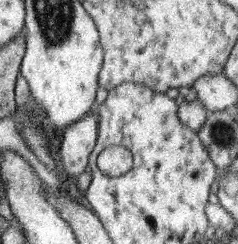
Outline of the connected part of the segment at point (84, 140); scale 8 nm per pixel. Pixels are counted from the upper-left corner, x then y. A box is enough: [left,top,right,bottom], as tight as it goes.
[56,108,99,178]

